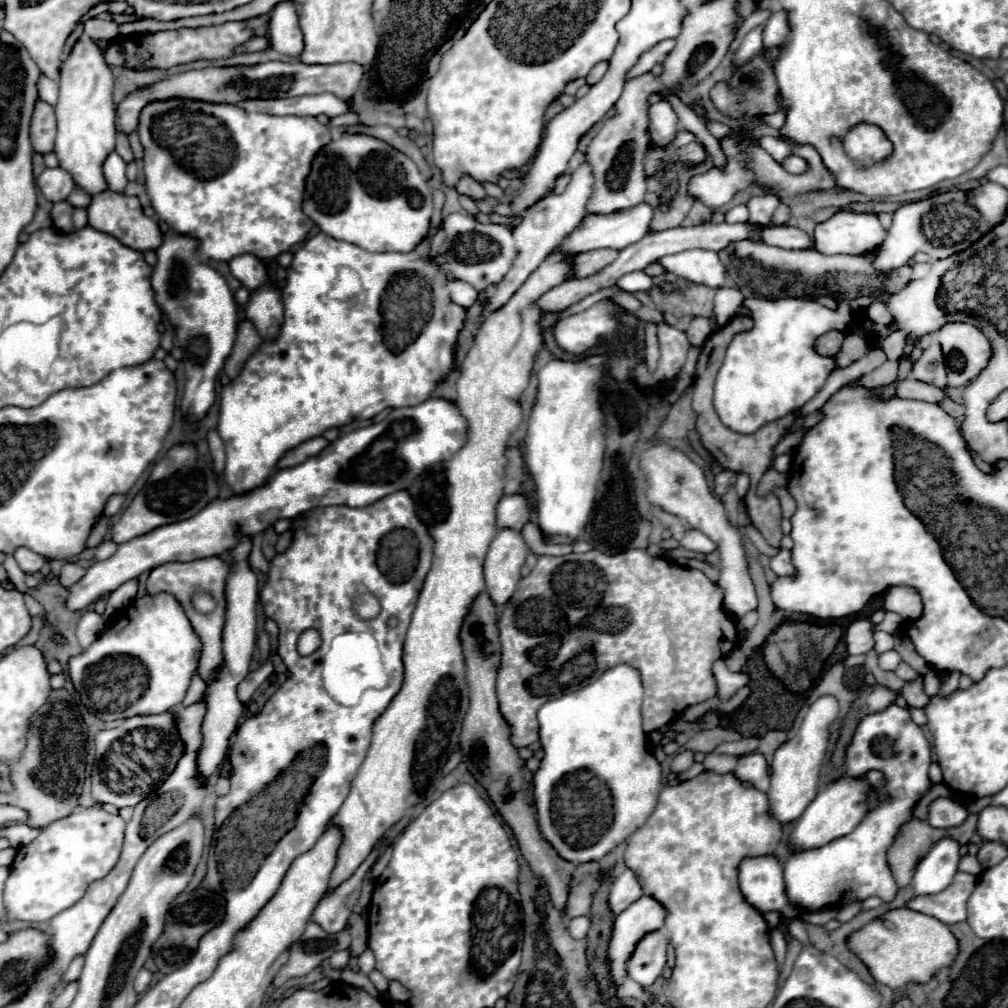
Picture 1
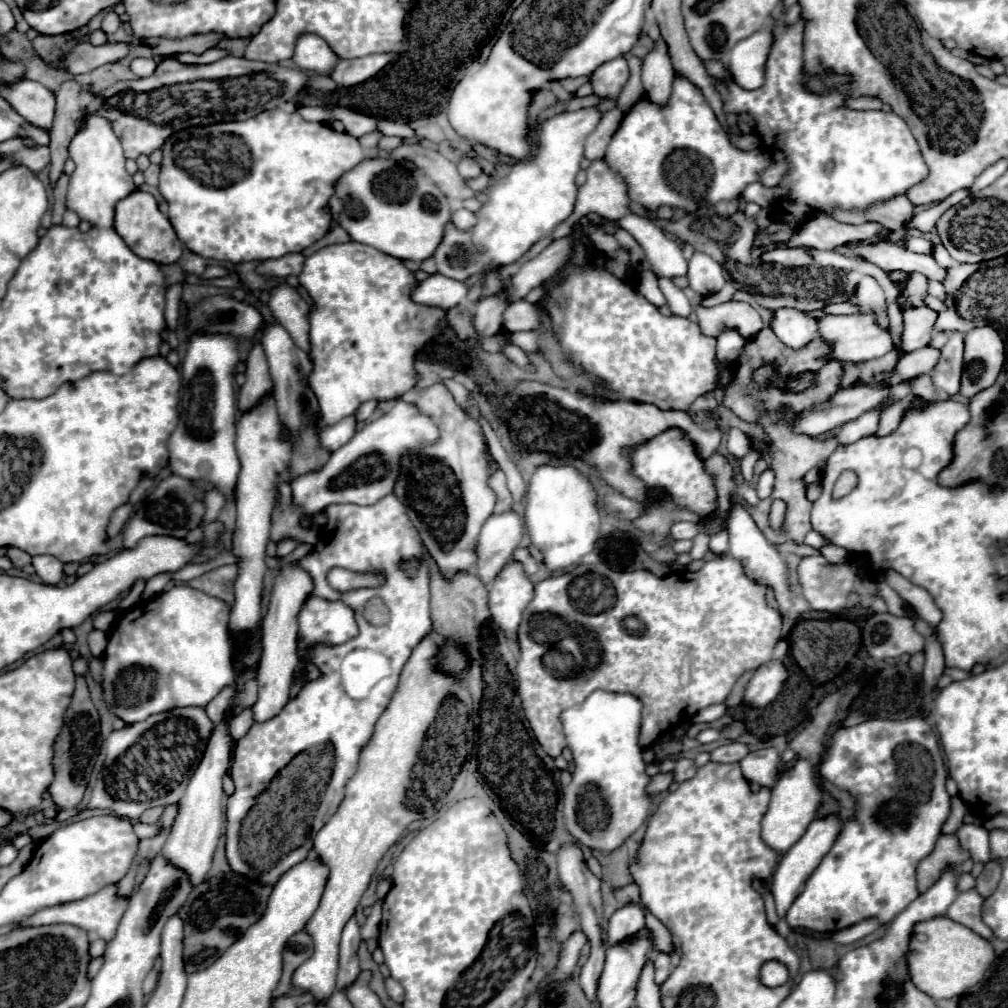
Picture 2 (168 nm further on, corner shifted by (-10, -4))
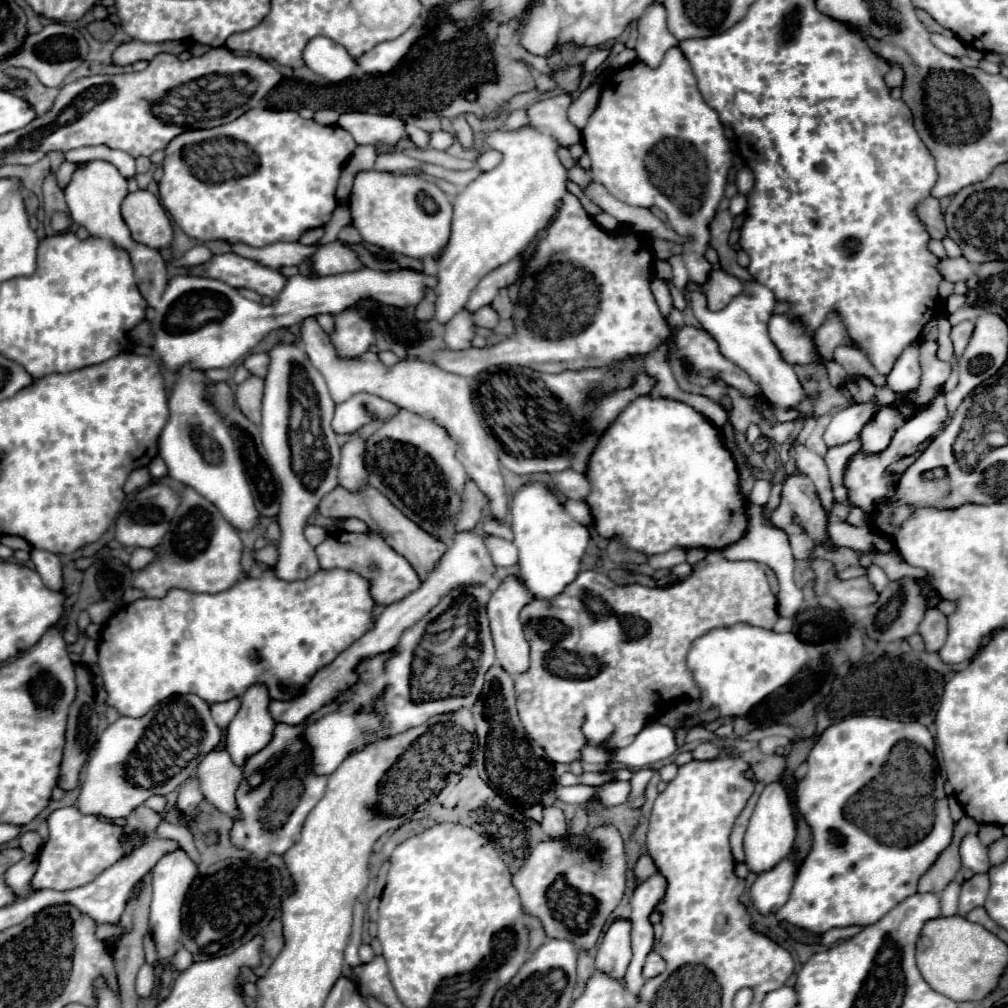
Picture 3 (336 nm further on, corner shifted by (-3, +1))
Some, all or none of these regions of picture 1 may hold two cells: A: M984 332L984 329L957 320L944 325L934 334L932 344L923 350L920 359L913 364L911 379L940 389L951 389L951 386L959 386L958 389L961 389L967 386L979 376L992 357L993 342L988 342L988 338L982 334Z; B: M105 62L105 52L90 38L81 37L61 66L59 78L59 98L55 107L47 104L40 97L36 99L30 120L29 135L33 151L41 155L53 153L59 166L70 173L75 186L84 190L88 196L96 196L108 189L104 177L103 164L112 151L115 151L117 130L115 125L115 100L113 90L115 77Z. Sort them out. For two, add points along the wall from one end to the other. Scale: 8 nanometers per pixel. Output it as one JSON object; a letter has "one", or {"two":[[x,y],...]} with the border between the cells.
{"A":{"two":[[934,340],[940,344],[940,349],[943,353],[947,387]]},"B":{"two":[[55,107],[56,132],[53,152]]}}

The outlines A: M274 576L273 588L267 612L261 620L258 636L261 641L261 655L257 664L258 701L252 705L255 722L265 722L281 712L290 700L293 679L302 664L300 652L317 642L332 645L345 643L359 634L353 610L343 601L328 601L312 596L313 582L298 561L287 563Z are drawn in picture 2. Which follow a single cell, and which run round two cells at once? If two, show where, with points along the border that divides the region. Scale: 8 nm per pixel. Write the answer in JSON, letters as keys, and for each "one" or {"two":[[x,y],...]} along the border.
{"A":{"two":[[310,594],[303,602],[297,614],[297,642],[300,651]]}}

